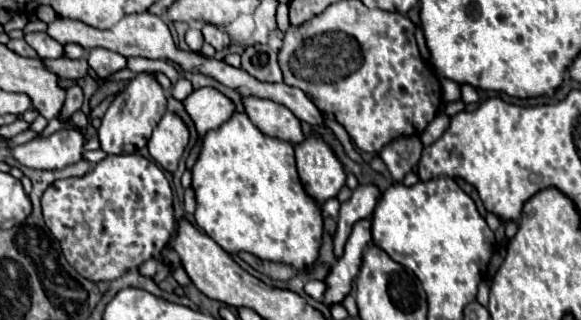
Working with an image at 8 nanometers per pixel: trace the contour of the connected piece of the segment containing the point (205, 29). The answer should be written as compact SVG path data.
M204 23L204 25L202 25L202 33L204 33L204 39L206 39L216 51L226 49L224 33L222 33L218 27L214 27L214 25L210 25L210 23Z

